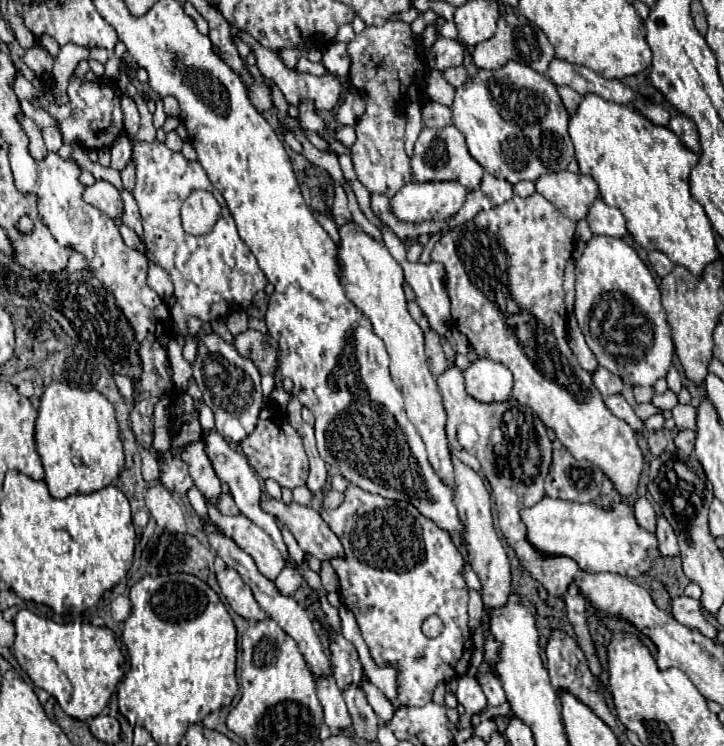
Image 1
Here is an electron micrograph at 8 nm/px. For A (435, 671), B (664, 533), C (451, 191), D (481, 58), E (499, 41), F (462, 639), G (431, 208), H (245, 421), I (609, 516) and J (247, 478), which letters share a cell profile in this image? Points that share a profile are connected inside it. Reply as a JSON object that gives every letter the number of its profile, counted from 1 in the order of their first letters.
{"A":1,"B":2,"C":3,"D":4,"E":4,"F":1,"G":3,"H":5,"I":6,"J":7}

